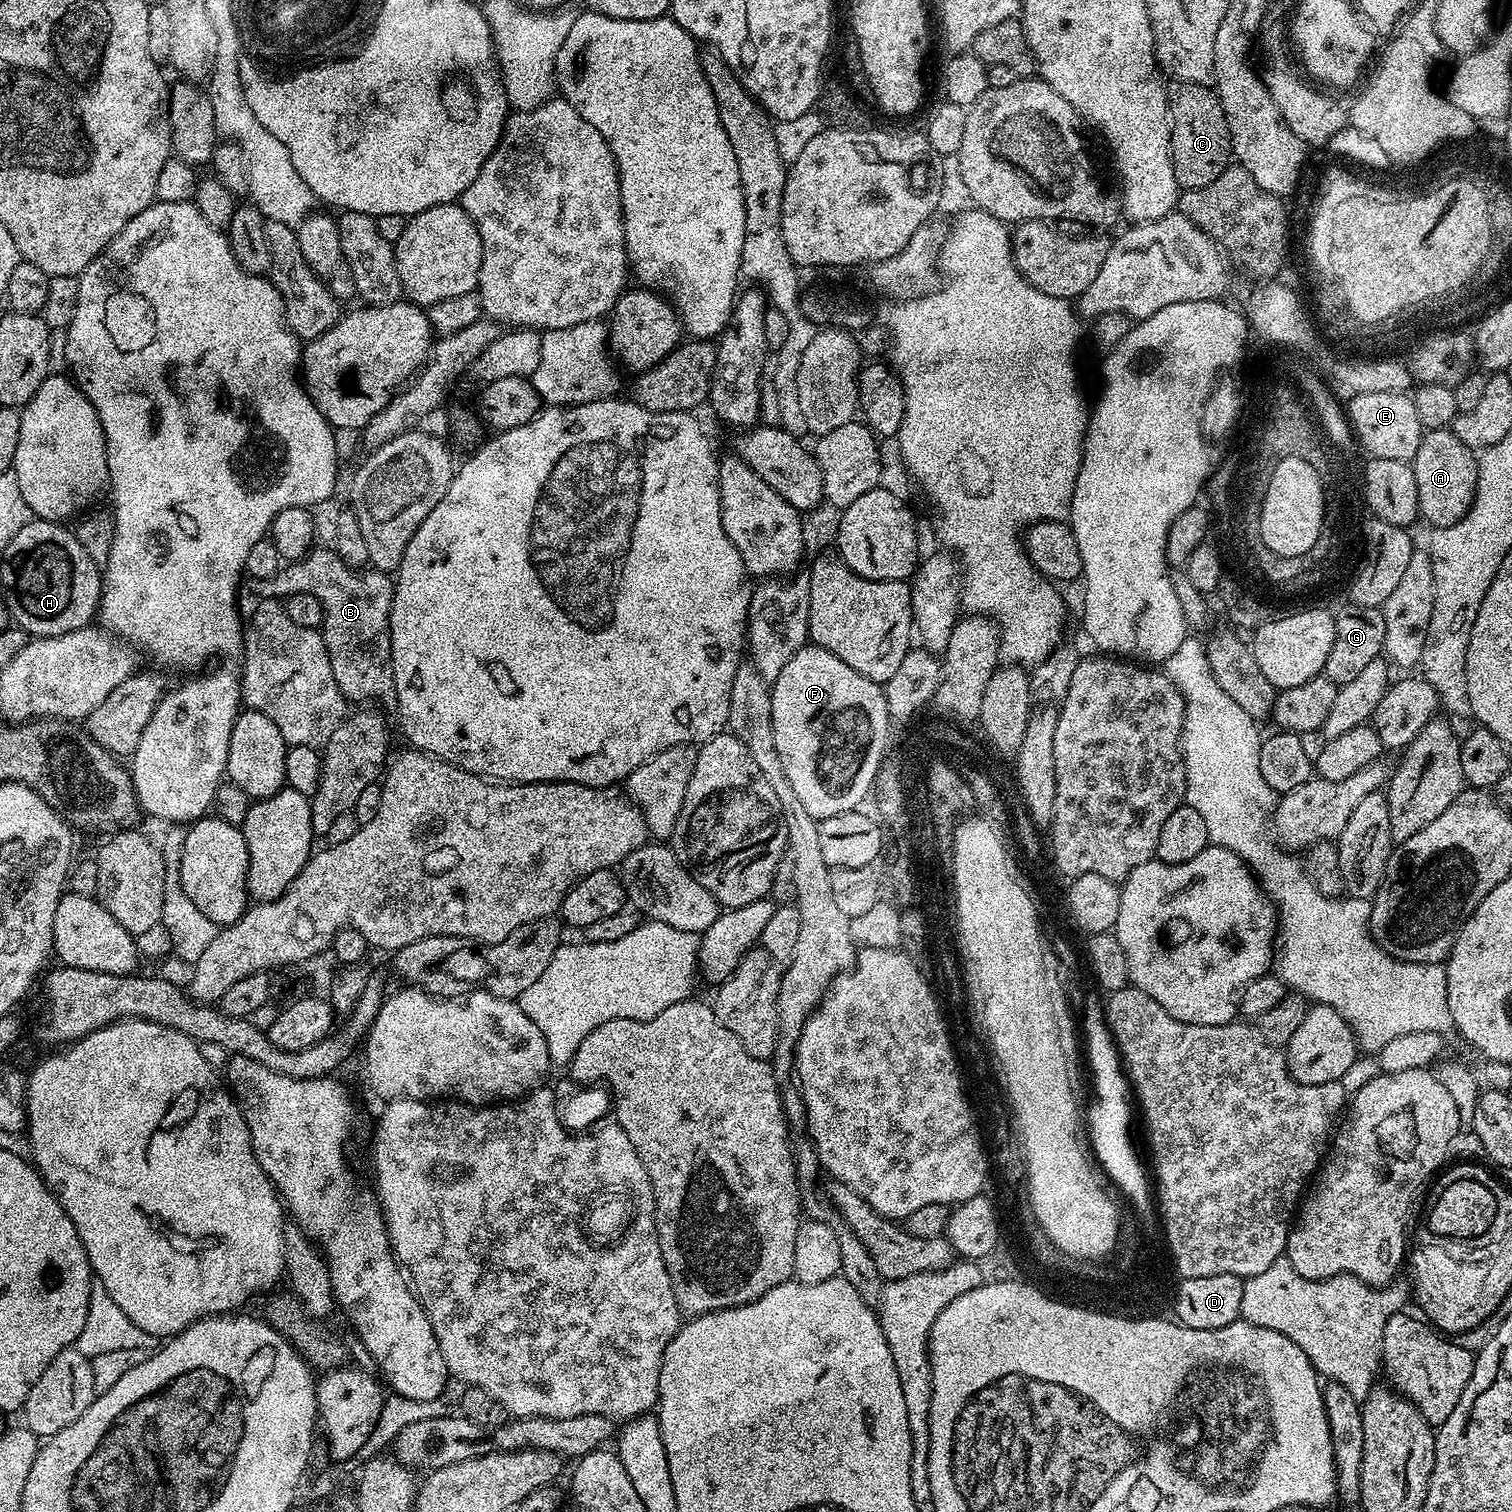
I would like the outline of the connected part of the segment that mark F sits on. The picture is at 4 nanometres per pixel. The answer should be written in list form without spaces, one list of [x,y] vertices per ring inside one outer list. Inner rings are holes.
[[[811,642],[800,648],[790,662],[786,662],[782,674],[771,681],[770,687],[774,746],[778,750],[778,758],[782,758],[786,778],[790,778],[790,786],[794,786],[803,808],[817,822],[834,814],[859,809],[876,776],[881,775],[876,756],[880,756],[884,740],[884,718],[888,705],[883,687],[877,681],[858,674],[858,670],[846,666],[846,662],[830,654],[830,650]]]

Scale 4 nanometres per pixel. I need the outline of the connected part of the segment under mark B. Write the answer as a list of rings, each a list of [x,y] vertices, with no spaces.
[[[313,547],[301,560],[285,563],[278,574],[255,581],[251,585],[255,599],[280,600],[299,592],[314,594],[324,611],[322,635],[330,654],[330,670],[334,670],[334,682],[338,682],[345,701],[389,699],[396,687],[392,677],[392,635],[388,633],[396,593],[393,577],[387,572],[346,566],[335,548],[320,547]]]

